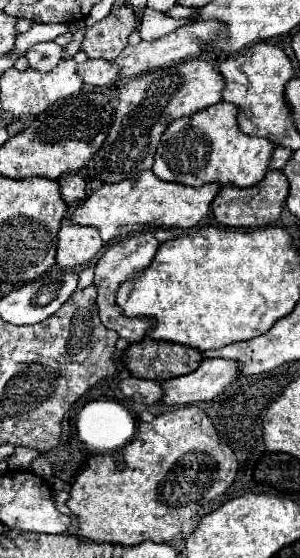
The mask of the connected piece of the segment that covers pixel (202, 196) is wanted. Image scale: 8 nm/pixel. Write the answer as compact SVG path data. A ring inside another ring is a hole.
M152 170L140 172L130 180L122 180L118 184L102 184L96 188L74 212L72 222L82 226L96 226L104 242L112 238L126 236L136 232L140 226L144 228L192 228L204 216L210 214L210 204L218 194L220 184L204 184L200 188L190 188L178 182L164 182L154 176Z

